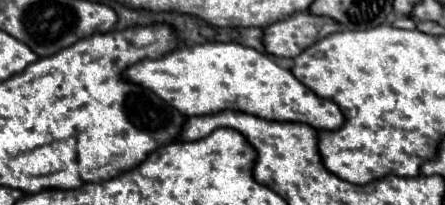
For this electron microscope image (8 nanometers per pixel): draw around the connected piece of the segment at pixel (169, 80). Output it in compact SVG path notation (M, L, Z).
M204 43L204 45L182 45L176 51L164 55L162 59L144 59L130 69L124 71L124 77L136 85L142 85L150 91L154 91L160 99L164 99L168 105L178 109L180 113L188 117L204 117L204 115L216 115L220 111L242 111L256 115L260 119L268 121L282 121L282 123L306 123L318 131L336 131L344 125L344 115L340 107L332 99L322 99L318 95L312 95L306 85L302 85L292 71L276 65L272 57L266 53L260 53L252 47L240 45L240 43Z

